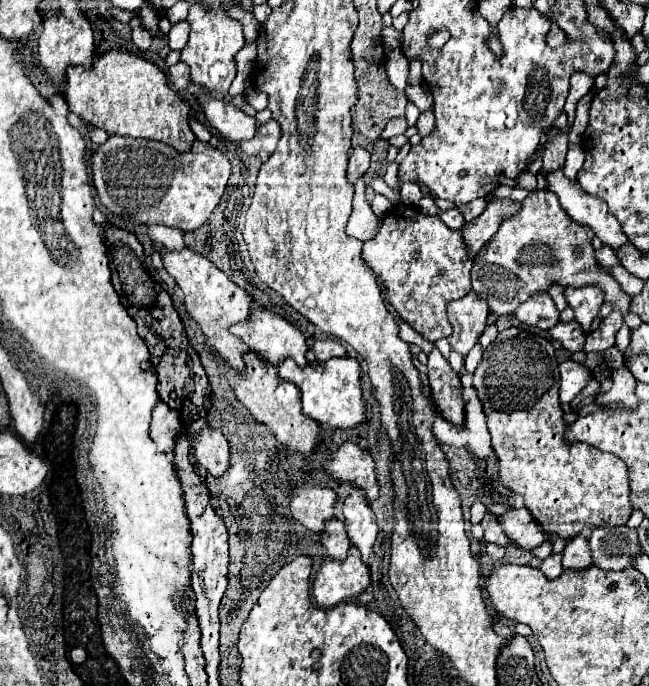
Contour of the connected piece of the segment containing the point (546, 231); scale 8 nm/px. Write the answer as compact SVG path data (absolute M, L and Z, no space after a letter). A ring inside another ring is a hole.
M533 190L529 192L529 196L523 200L523 210L519 214L515 214L513 218L505 220L497 234L479 250L479 254L475 256L475 264L471 270L471 280L473 280L473 290L481 296L481 300L487 300L489 312L499 314L499 316L507 316L513 314L515 308L535 296L535 292L547 292L551 286L559 284L561 288L583 288L583 286L599 286L603 290L605 302L613 306L613 310L619 310L623 316L629 314L629 306L631 306L631 296L627 296L623 292L623 288L619 288L615 276L611 276L609 272L605 272L601 268L601 264L595 258L595 248L591 244L591 240L595 238L595 234L577 224L575 220L571 220L567 216L567 212L563 212L557 196L551 190Z

